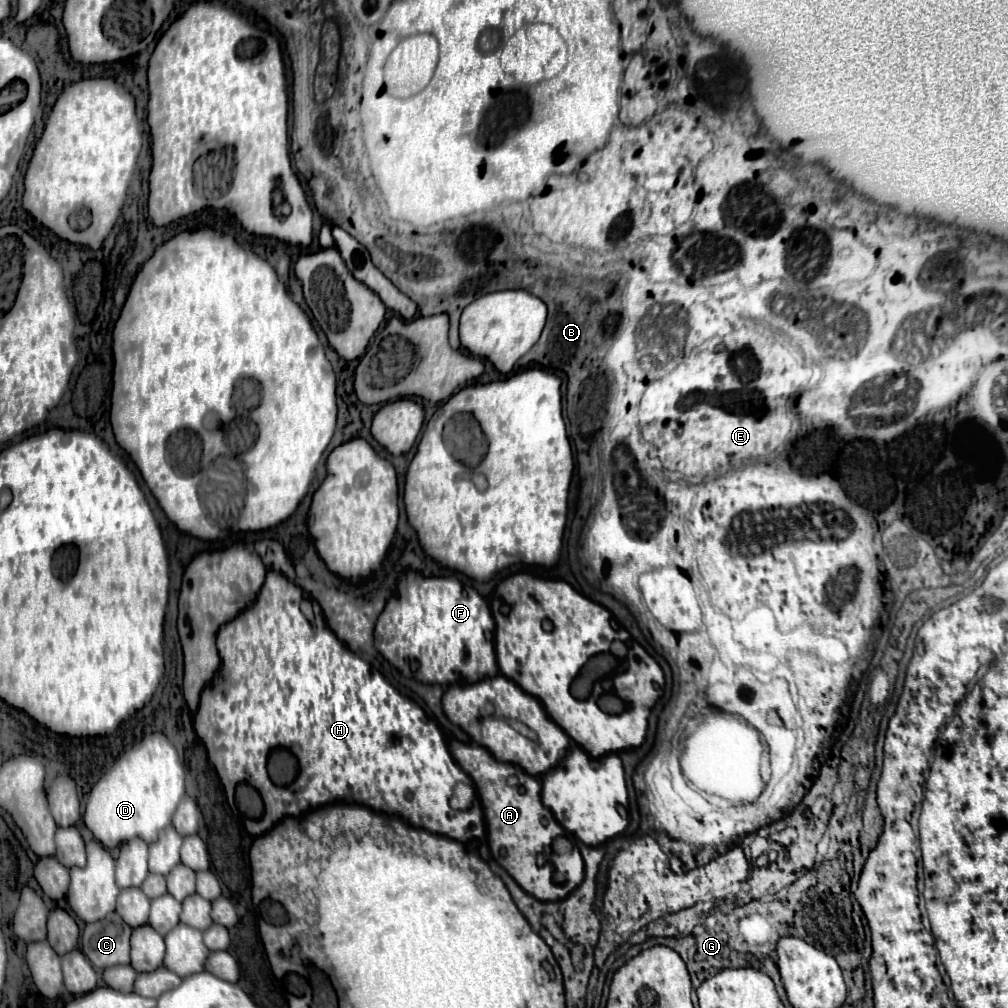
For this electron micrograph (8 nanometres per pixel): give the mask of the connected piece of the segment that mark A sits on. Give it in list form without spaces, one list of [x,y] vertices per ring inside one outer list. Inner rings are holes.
[[[452,740],[450,748],[452,748],[452,754],[456,756],[456,762],[474,780],[474,786],[486,816],[488,844],[490,844],[490,852],[494,860],[534,898],[542,902],[564,900],[572,890],[576,890],[582,884],[584,860],[580,856],[578,846],[574,846],[576,838],[570,836],[556,822],[552,812],[542,804],[540,780],[524,774],[524,770],[514,764],[498,762],[482,746],[470,746],[470,744]],[[558,836],[564,836],[570,840],[572,848],[568,850],[568,854],[546,852],[546,846],[552,846]],[[542,850],[544,850],[544,858],[542,858]]]

